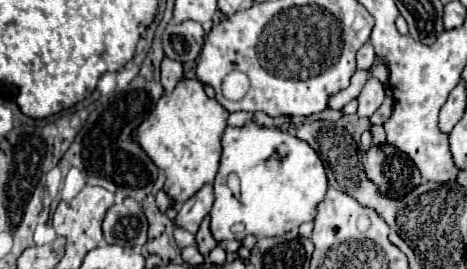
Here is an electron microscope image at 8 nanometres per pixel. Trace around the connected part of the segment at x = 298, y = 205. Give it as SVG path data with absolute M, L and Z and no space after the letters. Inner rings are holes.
M250 122L244 128L228 126L222 146L220 170L214 180L216 200L210 212L210 228L216 240L242 240L248 234L254 234L256 238L282 236L300 224L314 220L316 206L326 196L328 178L322 160L310 144L278 128L262 128ZM232 172L240 180L242 202L234 198L226 184ZM238 222L244 224L244 230L232 232L232 226Z

